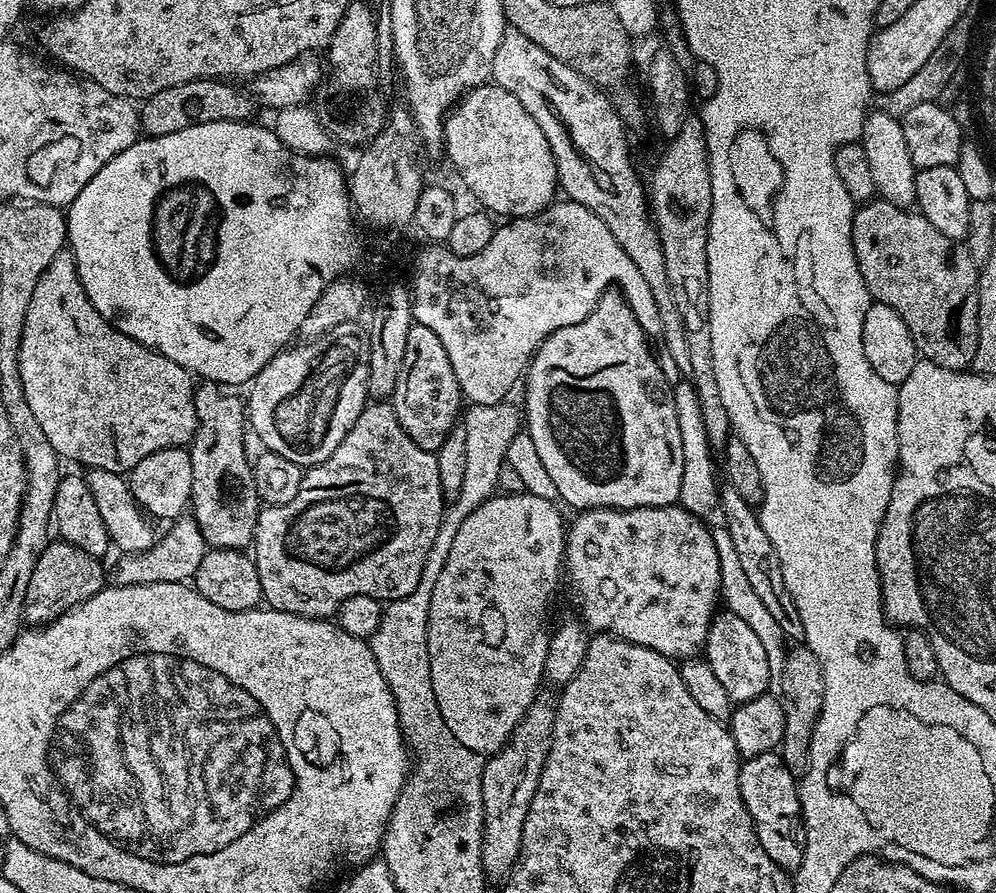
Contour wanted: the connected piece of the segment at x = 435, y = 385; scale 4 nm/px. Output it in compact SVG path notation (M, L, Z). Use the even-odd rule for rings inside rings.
M413 323L406 341L402 378L398 378L390 403L402 430L406 430L412 441L427 452L440 448L452 427L461 419L462 393L458 378L454 374L454 366L450 366L450 354L446 354L446 346L442 346L442 338L438 338L434 330L426 330L426 326Z

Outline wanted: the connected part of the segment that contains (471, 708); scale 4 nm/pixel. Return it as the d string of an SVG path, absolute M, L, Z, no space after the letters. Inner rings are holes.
M528 491L495 494L482 502L459 527L450 549L450 558L446 558L446 566L442 566L442 574L438 574L438 582L434 582L434 594L430 596L430 622L428 623L430 682L434 682L434 698L438 698L438 710L442 710L442 722L446 722L446 726L450 726L451 732L454 733L454 738L458 738L462 746L470 746L470 750L481 754L498 751L511 738L512 731L516 729L518 722L541 691L540 684L542 685L544 680L550 639L548 611L552 608L552 595L556 592L556 583L562 580L565 539L566 523L556 506L546 498L535 497Z

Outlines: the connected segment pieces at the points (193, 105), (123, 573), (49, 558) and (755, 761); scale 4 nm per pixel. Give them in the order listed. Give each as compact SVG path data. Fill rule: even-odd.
M205 78L180 83L176 87L167 87L152 95L139 107L141 131L147 136L162 137L177 133L186 126L201 124L206 121L247 120L251 121L254 100L247 91L240 91L230 85L233 83Z
M185 514L177 516L175 520L171 521L169 528L172 529L161 540L159 537L147 552L124 554L119 557L121 560L110 568L110 580L115 587L142 586L158 582L183 584L195 577L198 562L202 562L206 551L204 535L198 522L191 514Z
M53 539L42 550L42 558L38 558L38 566L34 566L34 574L30 574L30 586L26 586L24 599L24 620L32 626L43 626L52 623L71 608L94 598L106 586L106 568L95 556L86 554L65 540Z
M779 751L747 757L740 766L742 802L752 819L758 842L779 868L794 870L804 857L804 820L800 817L797 777L784 764Z

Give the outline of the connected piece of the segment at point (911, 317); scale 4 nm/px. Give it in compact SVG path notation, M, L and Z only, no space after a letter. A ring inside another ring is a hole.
M873 198L861 203L852 213L852 245L854 246L854 258L858 262L858 270L862 274L862 282L866 286L869 297L877 304L890 306L890 310L898 310L902 322L906 322L906 330L910 330L910 334L914 338L917 353L923 359L955 372L967 369L972 364L974 354L978 350L978 286L980 285L980 274L977 264L972 261L963 243L946 238L946 234L942 234L942 230L938 230L938 226L930 226L928 219L920 215L919 211L900 208L883 198Z

